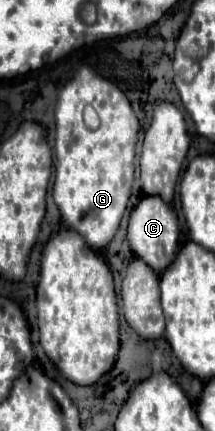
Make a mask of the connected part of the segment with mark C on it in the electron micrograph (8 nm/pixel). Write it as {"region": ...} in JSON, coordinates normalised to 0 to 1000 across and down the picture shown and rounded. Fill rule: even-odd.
{"region":[[[665,457],[600,503],[591,555],[619,592],[665,601],[730,638],[758,633],[805,610],[833,578],[833,517],[795,476],[758,471],[740,457]]]}

